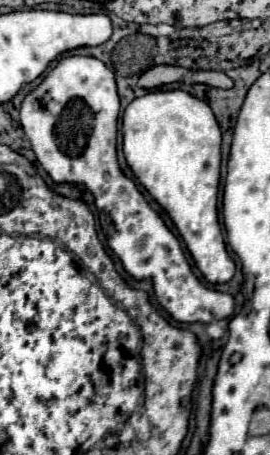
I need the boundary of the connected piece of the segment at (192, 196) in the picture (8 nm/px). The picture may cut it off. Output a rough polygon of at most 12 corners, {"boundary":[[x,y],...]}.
{"boundary":[[187,91],[123,113],[123,155],[197,269],[235,263],[217,215],[221,129]]}

